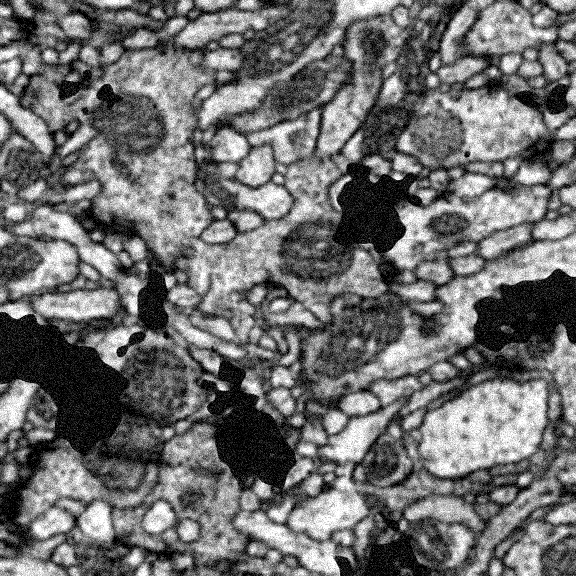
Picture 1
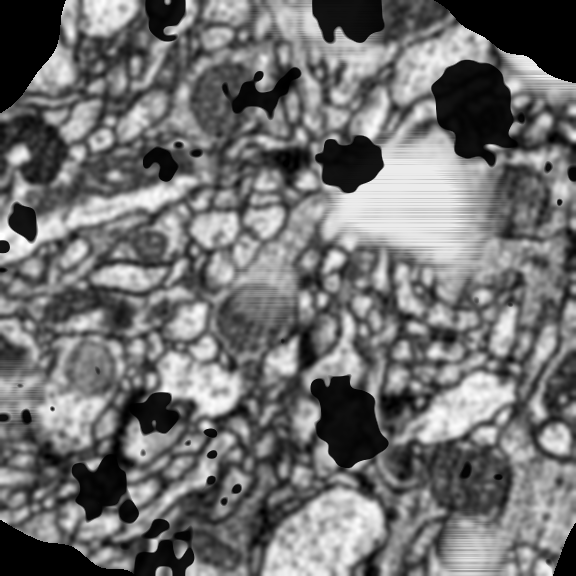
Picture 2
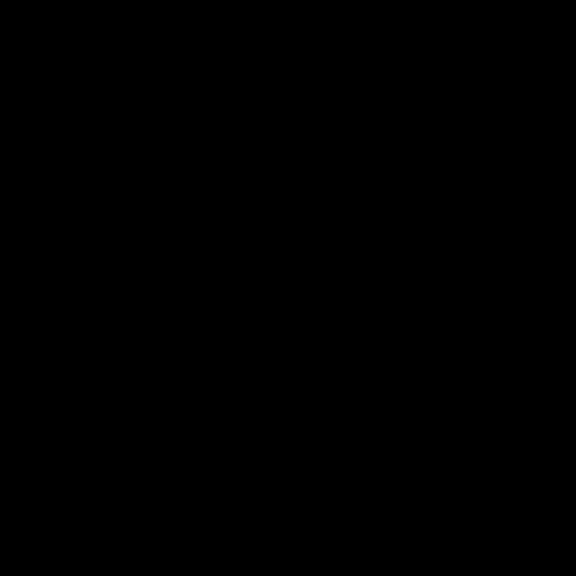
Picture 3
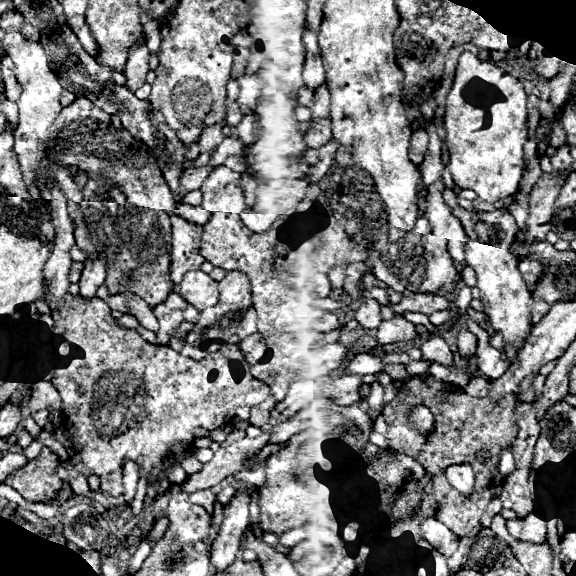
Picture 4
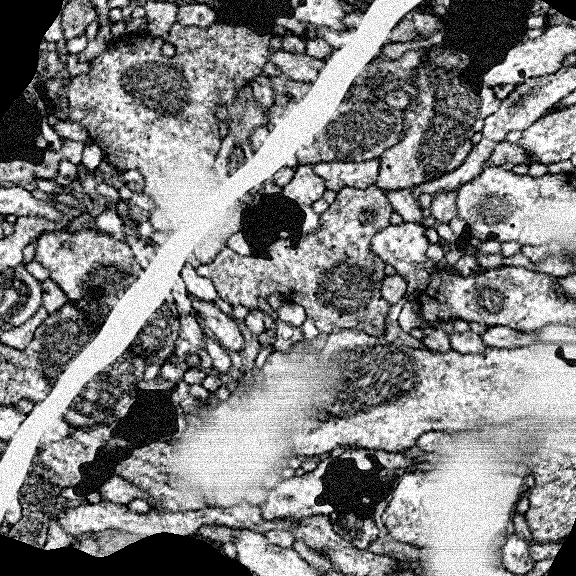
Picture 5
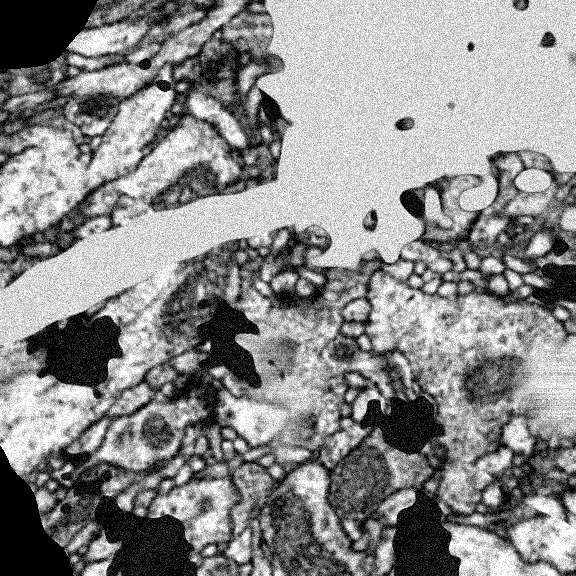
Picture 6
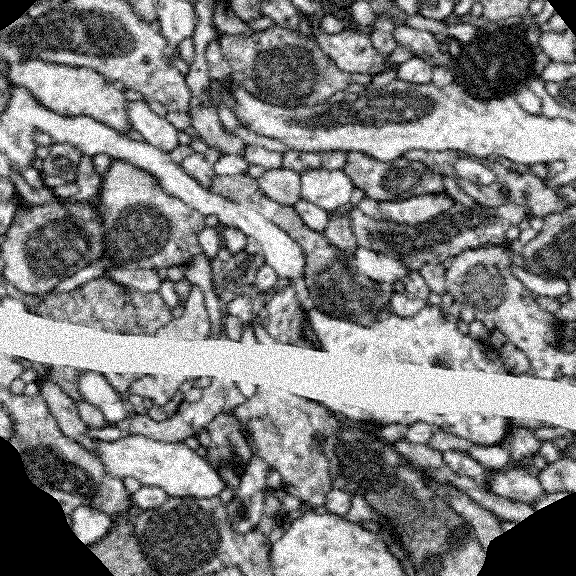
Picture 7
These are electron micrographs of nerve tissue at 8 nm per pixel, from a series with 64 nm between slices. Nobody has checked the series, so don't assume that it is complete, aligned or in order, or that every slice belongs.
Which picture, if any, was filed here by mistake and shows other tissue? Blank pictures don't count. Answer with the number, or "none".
none

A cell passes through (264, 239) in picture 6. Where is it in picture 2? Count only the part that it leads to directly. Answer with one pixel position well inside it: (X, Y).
(361, 306)

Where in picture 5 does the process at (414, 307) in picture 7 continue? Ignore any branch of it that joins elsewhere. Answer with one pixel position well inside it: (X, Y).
(393, 290)

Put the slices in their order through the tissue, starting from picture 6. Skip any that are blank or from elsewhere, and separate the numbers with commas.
6, 5, 4, 1, 2, 7

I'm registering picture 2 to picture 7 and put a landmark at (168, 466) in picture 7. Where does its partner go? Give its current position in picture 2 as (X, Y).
(461, 407)

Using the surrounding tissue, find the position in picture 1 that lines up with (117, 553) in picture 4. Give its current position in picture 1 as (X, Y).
(2, 205)

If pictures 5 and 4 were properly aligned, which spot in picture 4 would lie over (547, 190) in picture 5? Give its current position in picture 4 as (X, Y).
(175, 46)

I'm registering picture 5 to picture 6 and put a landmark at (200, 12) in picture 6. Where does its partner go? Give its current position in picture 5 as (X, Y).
(214, 533)

